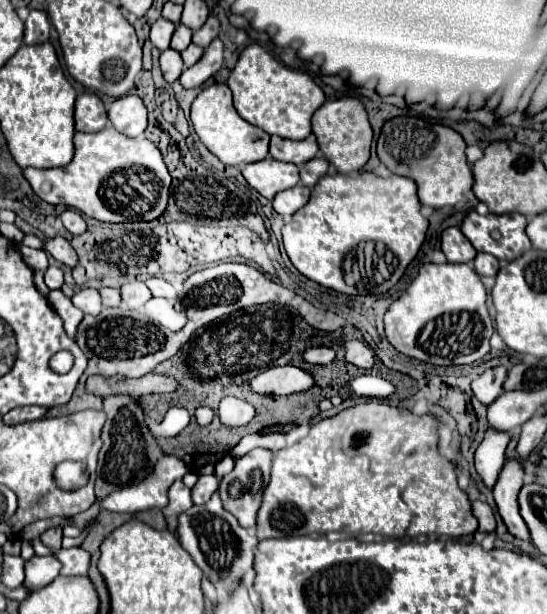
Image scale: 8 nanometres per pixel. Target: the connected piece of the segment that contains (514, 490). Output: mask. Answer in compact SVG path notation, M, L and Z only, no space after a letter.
M510 458L510 460L506 460L504 468L500 470L500 478L494 486L494 500L498 504L502 520L508 526L508 532L514 534L516 538L530 540L528 526L522 520L522 516L518 512L518 502L516 502L516 494L520 494L520 486L524 486L522 464L518 460Z

